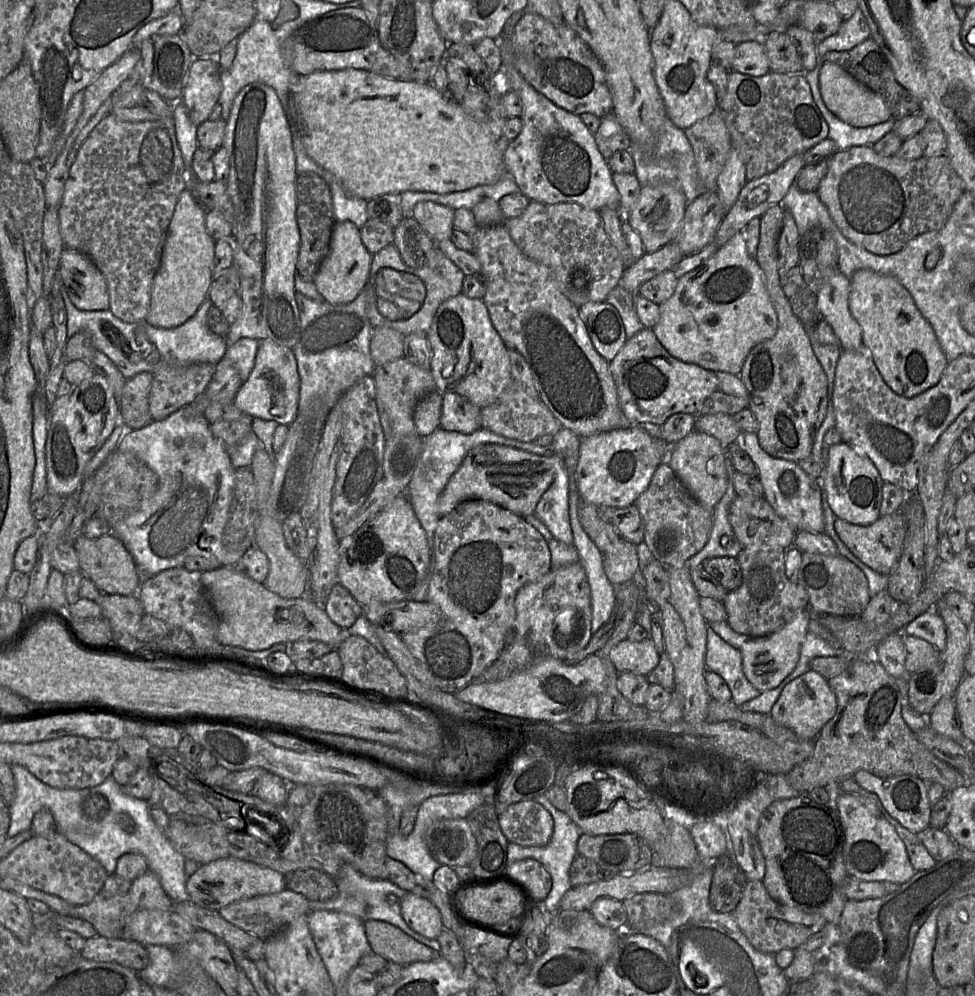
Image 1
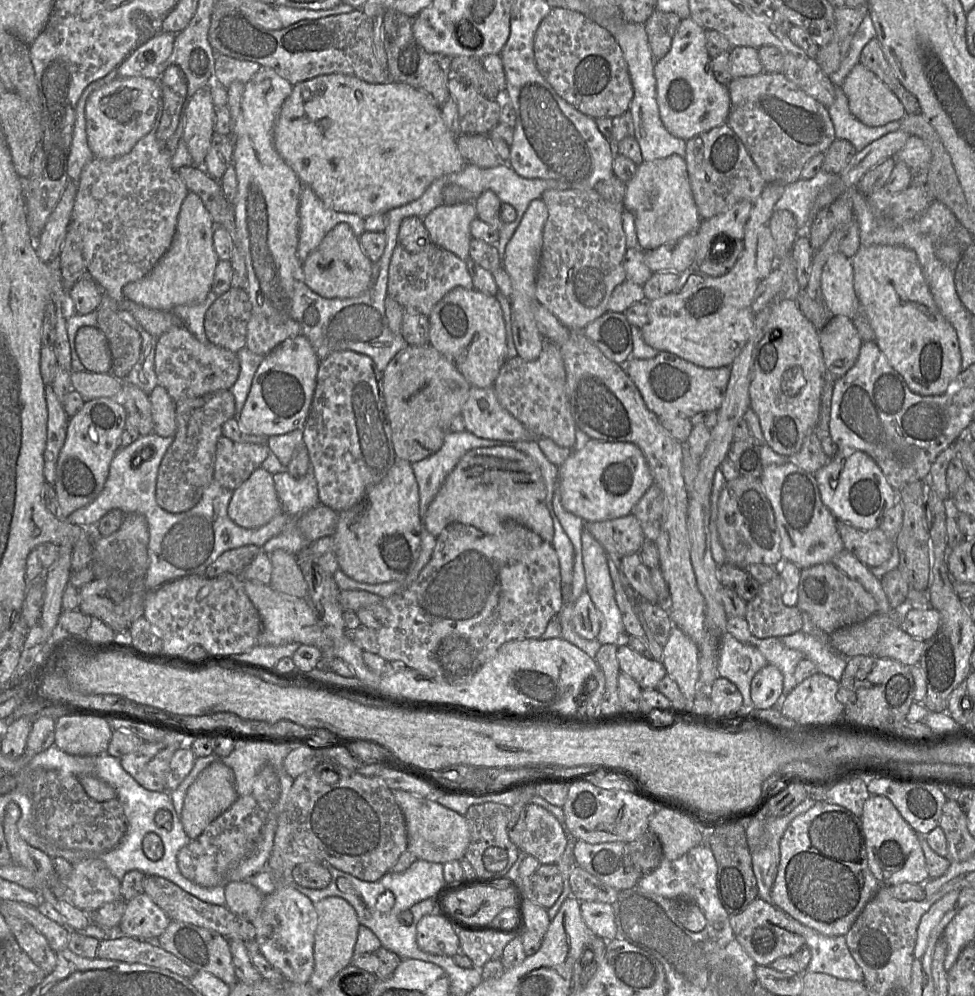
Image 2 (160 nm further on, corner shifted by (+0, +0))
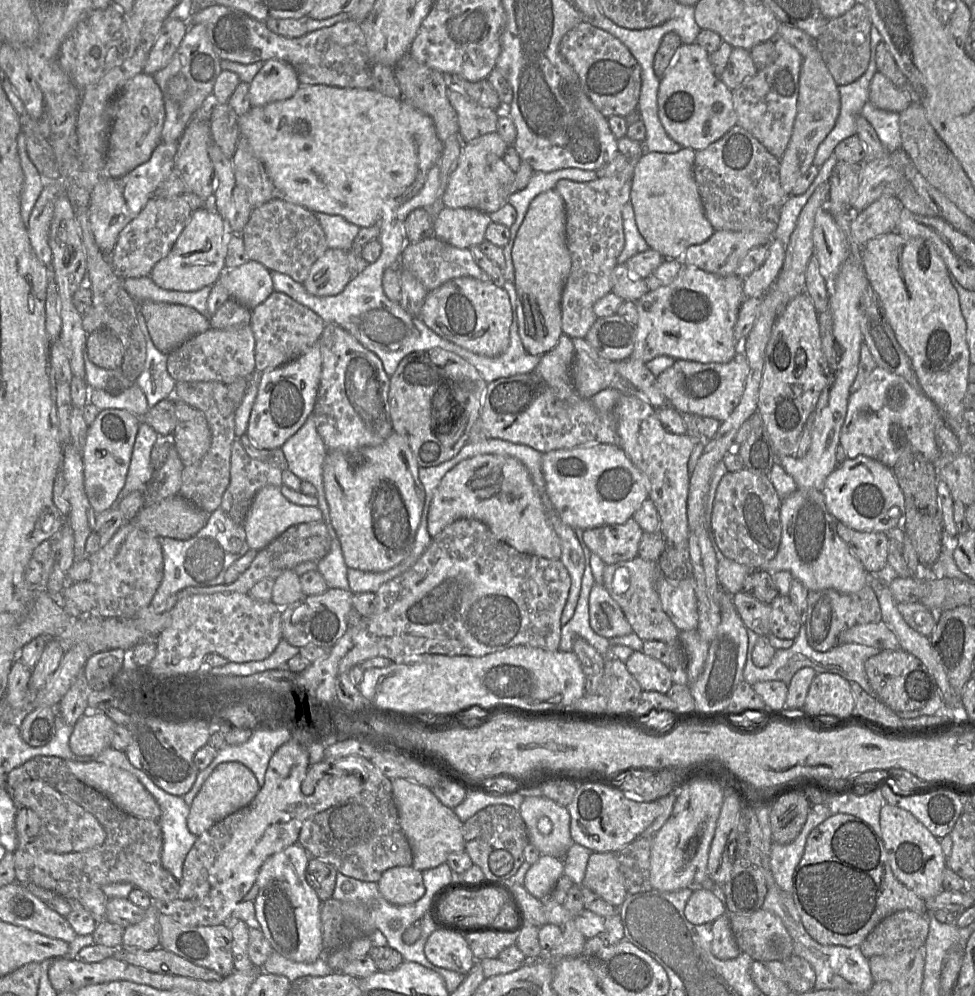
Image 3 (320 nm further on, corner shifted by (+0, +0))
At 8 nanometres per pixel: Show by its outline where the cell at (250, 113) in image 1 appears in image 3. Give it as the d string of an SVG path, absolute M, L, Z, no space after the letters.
M270 59L249 83L251 107L260 107L291 98L300 82L296 70L288 63Z

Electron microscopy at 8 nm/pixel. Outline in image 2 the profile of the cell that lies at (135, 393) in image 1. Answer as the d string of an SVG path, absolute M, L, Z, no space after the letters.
M160 384L152 390L148 398L151 402L154 433L162 437L174 437L177 429L176 403Z

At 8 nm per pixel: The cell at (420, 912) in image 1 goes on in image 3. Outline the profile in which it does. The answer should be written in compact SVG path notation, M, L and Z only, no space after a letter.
M436 929L428 937L424 954L434 965L467 975L476 959L464 935Z

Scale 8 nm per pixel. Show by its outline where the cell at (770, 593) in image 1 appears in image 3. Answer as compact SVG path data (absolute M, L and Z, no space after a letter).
M778 595L769 605L770 634L779 639L794 640L803 621L789 596Z

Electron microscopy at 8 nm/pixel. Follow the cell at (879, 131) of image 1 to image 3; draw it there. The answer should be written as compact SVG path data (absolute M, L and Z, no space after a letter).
M867 102L861 115L875 129L879 140L889 152L901 149L899 113L880 110Z

